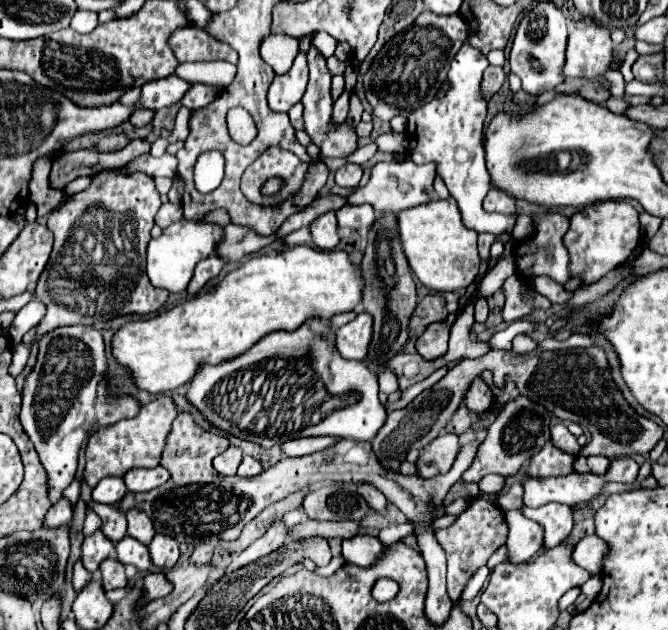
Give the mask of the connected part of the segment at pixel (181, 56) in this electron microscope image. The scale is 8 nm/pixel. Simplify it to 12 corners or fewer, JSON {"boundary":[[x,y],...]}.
{"boundary":[[196,26],[174,30],[168,44],[178,62],[226,60],[238,54]]}

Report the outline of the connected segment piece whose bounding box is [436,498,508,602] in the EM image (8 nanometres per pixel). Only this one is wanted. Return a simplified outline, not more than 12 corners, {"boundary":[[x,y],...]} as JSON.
{"boundary":[[486,498],[458,514],[436,540],[448,560],[448,594],[506,542],[502,510]]}

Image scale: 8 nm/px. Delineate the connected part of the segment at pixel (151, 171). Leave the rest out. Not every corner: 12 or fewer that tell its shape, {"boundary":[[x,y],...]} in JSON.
{"boundary":[[142,154],[122,168],[110,172],[128,176],[148,176],[174,178],[176,158],[164,154],[152,158]]}

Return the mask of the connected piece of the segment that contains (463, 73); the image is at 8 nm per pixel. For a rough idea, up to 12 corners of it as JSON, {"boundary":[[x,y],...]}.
{"boundary":[[464,44],[452,84],[408,116],[408,158],[436,162],[462,222],[512,230],[486,212],[480,96],[488,60]]}

